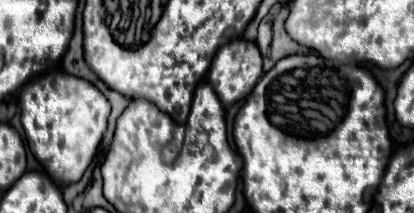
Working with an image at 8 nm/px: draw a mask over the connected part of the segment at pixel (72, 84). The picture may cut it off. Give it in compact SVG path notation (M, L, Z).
M65 72L29 82L21 94L21 124L29 150L43 162L47 174L61 184L81 180L105 134L109 112L109 102L91 82Z

